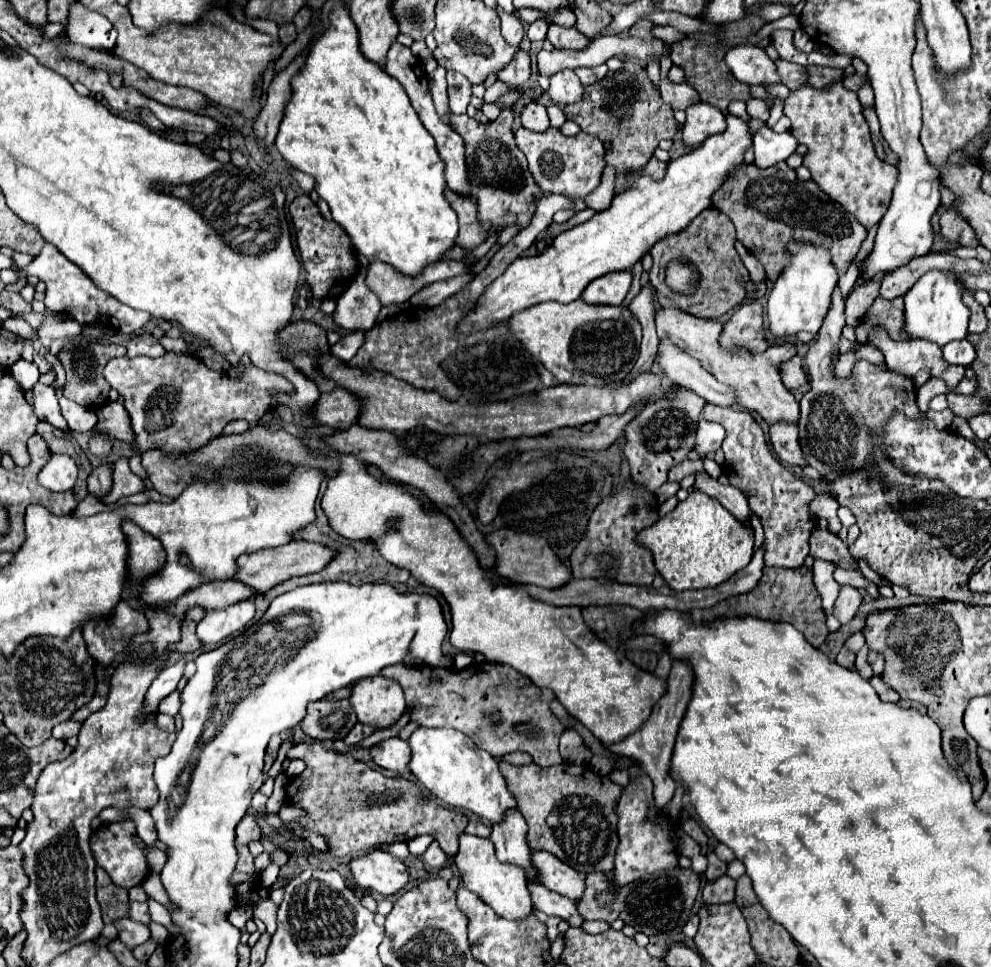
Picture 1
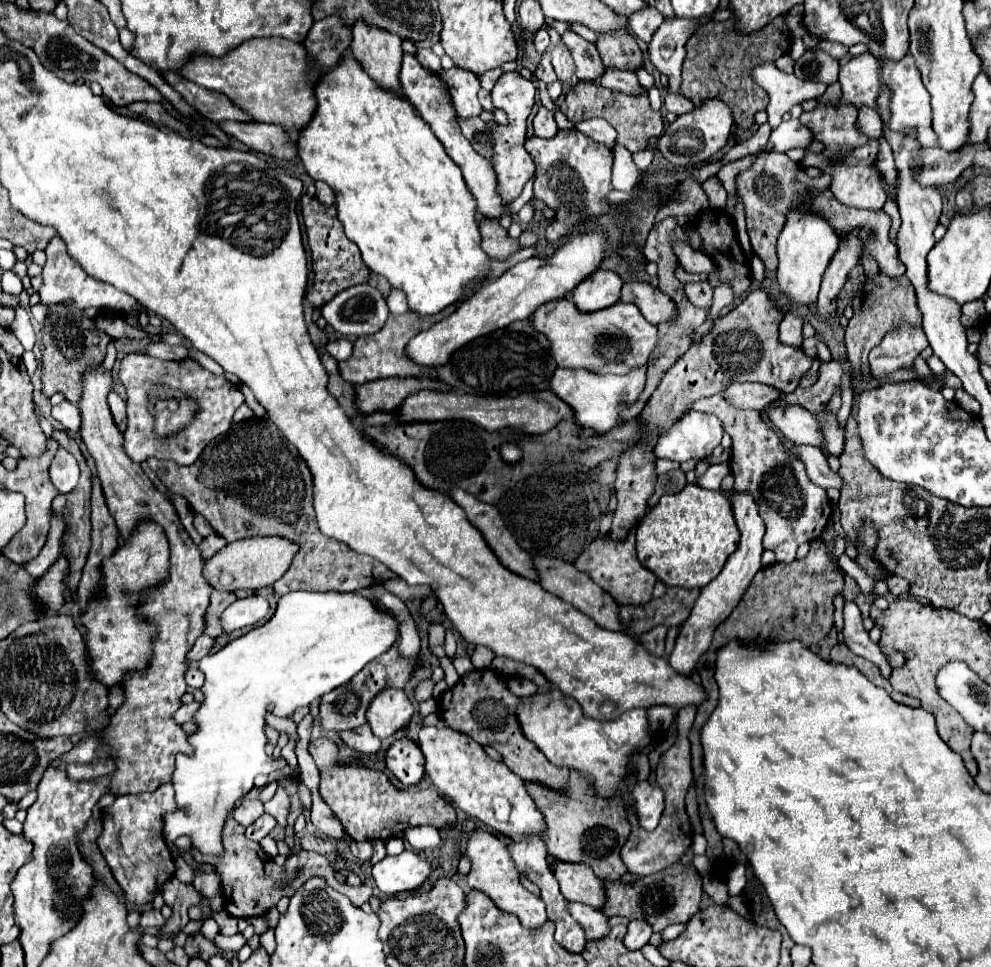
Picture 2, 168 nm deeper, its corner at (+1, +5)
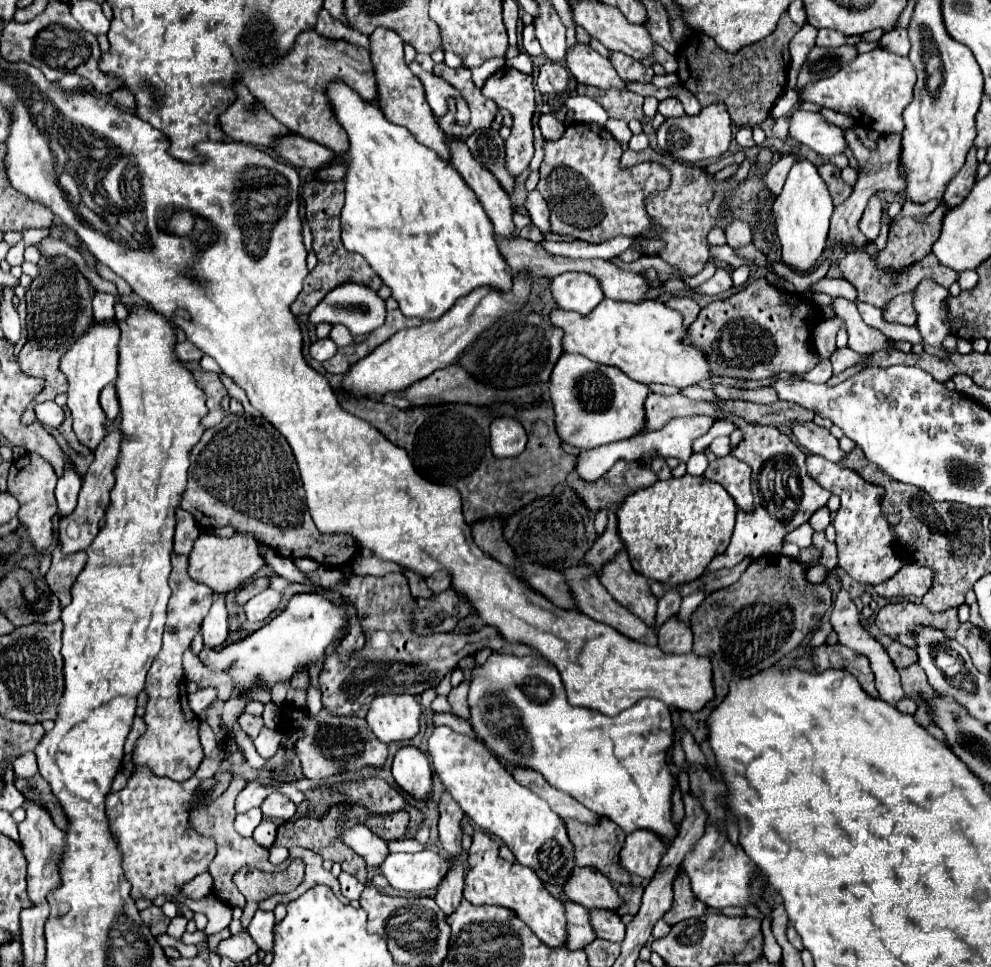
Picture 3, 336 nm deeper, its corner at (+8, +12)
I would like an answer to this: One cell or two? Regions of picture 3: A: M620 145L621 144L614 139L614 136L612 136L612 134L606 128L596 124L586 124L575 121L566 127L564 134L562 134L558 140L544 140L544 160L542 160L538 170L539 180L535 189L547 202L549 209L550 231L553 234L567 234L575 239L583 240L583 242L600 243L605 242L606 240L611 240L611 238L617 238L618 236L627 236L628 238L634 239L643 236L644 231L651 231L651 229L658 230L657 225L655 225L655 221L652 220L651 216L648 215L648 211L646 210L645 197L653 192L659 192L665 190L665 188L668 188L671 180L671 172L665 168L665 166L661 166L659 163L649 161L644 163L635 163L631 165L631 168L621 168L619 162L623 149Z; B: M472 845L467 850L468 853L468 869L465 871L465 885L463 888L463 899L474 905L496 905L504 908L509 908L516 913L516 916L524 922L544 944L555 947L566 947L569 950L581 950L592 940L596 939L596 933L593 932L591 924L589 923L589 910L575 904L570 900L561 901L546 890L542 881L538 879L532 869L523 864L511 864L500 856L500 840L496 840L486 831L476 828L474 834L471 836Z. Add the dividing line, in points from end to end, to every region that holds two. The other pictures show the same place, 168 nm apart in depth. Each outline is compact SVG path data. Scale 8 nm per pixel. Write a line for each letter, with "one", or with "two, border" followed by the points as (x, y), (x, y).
A: one
B: two, border (562, 901), (561, 905), (565, 918), (563, 946)

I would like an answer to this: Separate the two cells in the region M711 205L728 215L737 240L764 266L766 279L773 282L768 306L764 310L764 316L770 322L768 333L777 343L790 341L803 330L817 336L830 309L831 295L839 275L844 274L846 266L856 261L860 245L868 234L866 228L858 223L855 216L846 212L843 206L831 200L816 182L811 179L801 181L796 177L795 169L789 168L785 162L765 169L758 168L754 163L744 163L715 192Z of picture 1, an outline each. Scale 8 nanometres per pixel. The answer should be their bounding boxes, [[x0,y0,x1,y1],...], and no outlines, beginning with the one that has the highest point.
[[711,162,868,282],[764,243,839,343]]

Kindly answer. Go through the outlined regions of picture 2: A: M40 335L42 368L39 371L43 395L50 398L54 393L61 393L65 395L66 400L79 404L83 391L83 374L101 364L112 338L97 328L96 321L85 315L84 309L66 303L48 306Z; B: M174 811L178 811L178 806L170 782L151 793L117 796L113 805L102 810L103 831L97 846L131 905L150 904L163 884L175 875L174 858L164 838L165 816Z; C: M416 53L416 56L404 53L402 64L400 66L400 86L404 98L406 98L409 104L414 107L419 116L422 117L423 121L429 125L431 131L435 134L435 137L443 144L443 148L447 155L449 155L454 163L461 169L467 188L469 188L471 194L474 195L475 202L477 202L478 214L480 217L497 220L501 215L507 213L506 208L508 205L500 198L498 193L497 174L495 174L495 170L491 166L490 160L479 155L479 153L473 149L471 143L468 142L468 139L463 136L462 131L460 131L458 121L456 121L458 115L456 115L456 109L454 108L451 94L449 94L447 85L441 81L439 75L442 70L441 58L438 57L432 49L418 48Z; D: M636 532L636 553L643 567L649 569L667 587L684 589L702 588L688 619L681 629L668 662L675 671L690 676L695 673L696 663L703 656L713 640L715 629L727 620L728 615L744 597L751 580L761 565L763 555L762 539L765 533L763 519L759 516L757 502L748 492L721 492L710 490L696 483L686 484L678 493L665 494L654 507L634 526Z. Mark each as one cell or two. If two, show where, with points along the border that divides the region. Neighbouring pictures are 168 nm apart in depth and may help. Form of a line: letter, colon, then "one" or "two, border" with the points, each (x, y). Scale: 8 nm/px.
A: one
B: one
C: two, border (416, 56), (421, 65), (432, 72), (438, 73)
D: two, border (724, 492), (730, 501), (739, 539), (722, 569), (701, 587)

